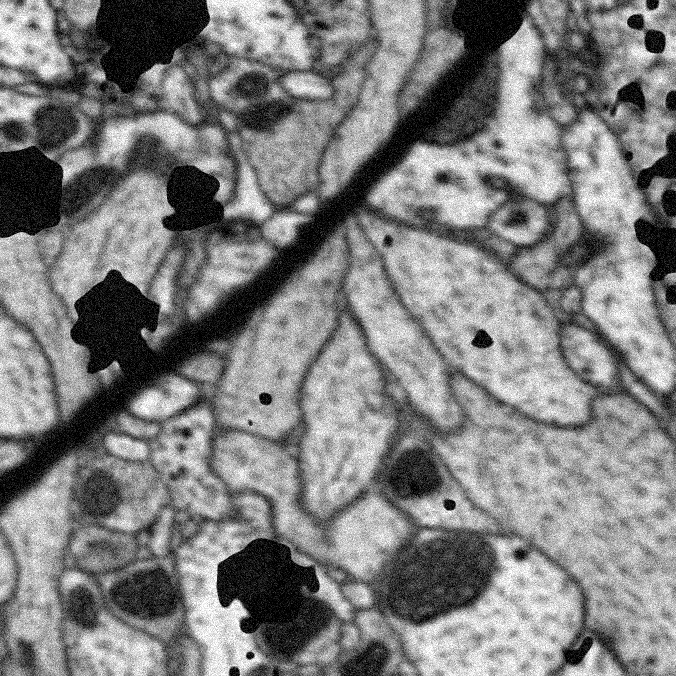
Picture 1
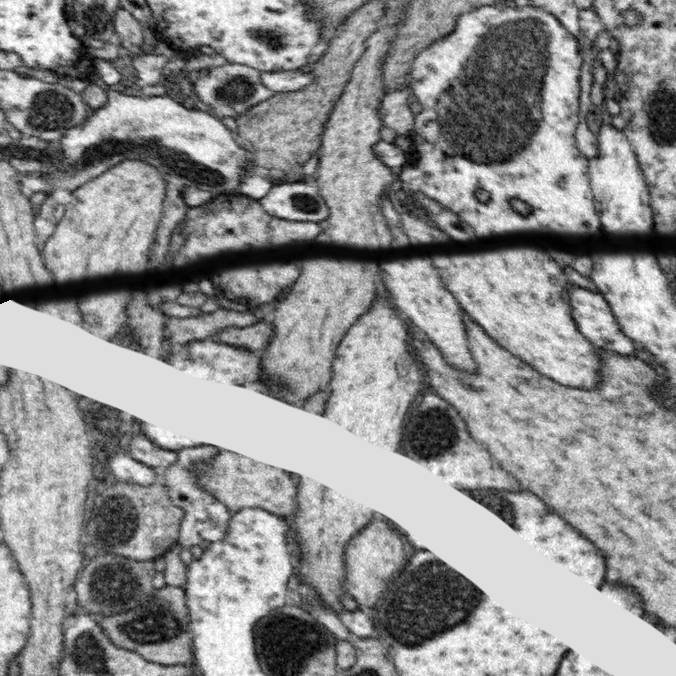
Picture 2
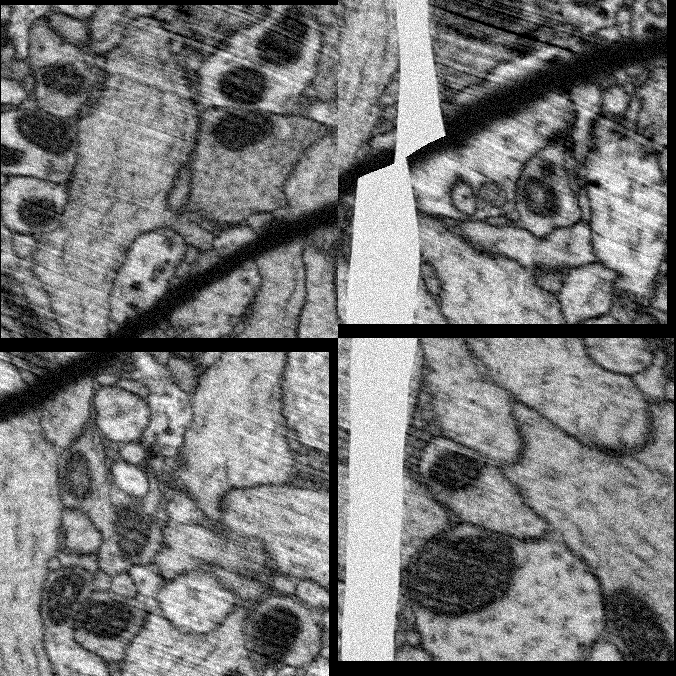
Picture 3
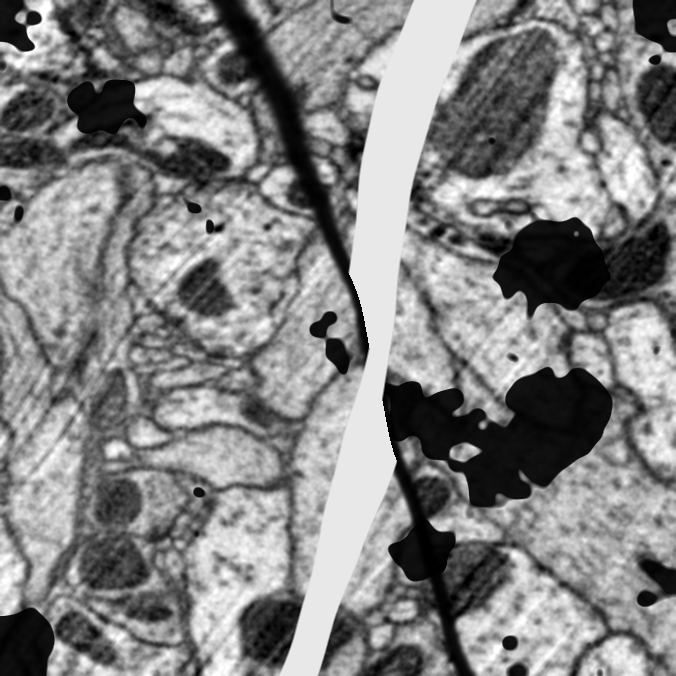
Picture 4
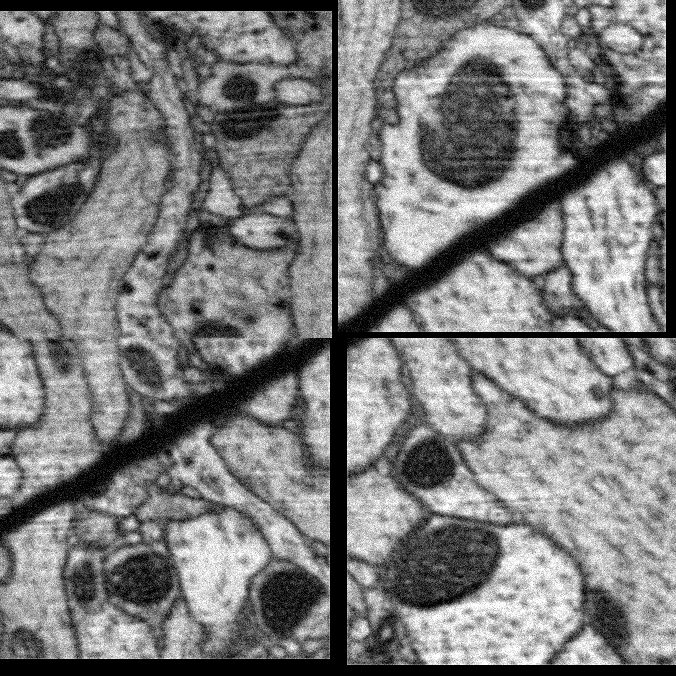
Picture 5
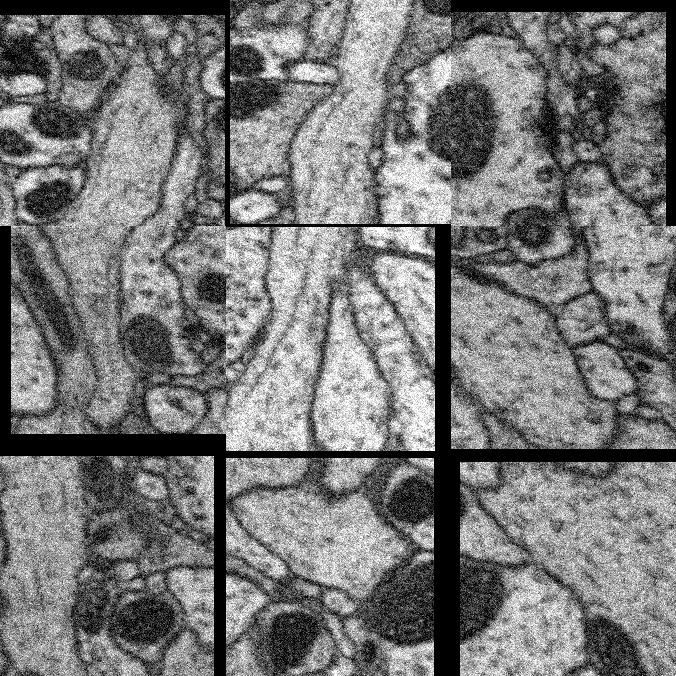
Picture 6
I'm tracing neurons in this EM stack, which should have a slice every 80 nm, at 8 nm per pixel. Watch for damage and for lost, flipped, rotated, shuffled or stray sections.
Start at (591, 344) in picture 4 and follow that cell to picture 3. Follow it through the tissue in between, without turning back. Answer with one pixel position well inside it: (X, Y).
(613, 344)

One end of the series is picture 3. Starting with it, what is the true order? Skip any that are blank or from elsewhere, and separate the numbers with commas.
3, 6, 5, 1, 2, 4

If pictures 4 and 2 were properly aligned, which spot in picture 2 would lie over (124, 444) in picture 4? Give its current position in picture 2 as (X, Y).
(124, 454)

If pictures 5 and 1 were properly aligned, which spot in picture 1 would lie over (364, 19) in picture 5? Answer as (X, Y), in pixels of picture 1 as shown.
(390, 39)

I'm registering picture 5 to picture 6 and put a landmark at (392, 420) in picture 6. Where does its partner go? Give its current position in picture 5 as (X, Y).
(405, 388)

